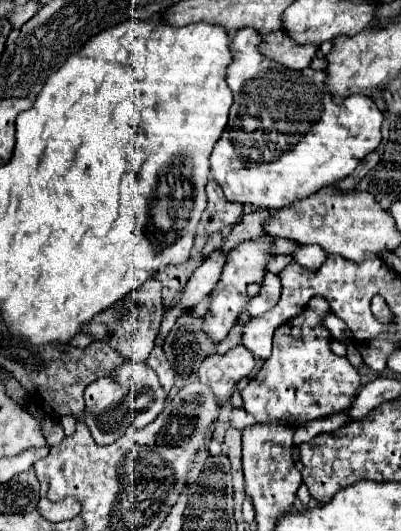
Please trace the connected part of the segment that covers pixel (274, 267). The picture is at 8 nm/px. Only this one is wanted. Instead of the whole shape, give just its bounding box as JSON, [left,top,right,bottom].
[268,255,294,273]

